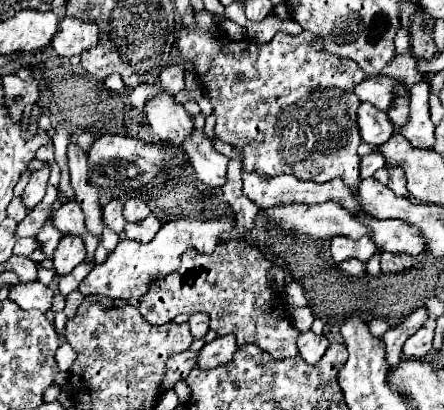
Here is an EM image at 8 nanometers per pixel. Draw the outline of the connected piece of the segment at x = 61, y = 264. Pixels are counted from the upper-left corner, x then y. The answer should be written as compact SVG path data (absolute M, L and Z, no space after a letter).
M64 237L58 243L52 259L54 259L56 273L68 275L76 265L80 265L86 259L86 247L82 237Z

